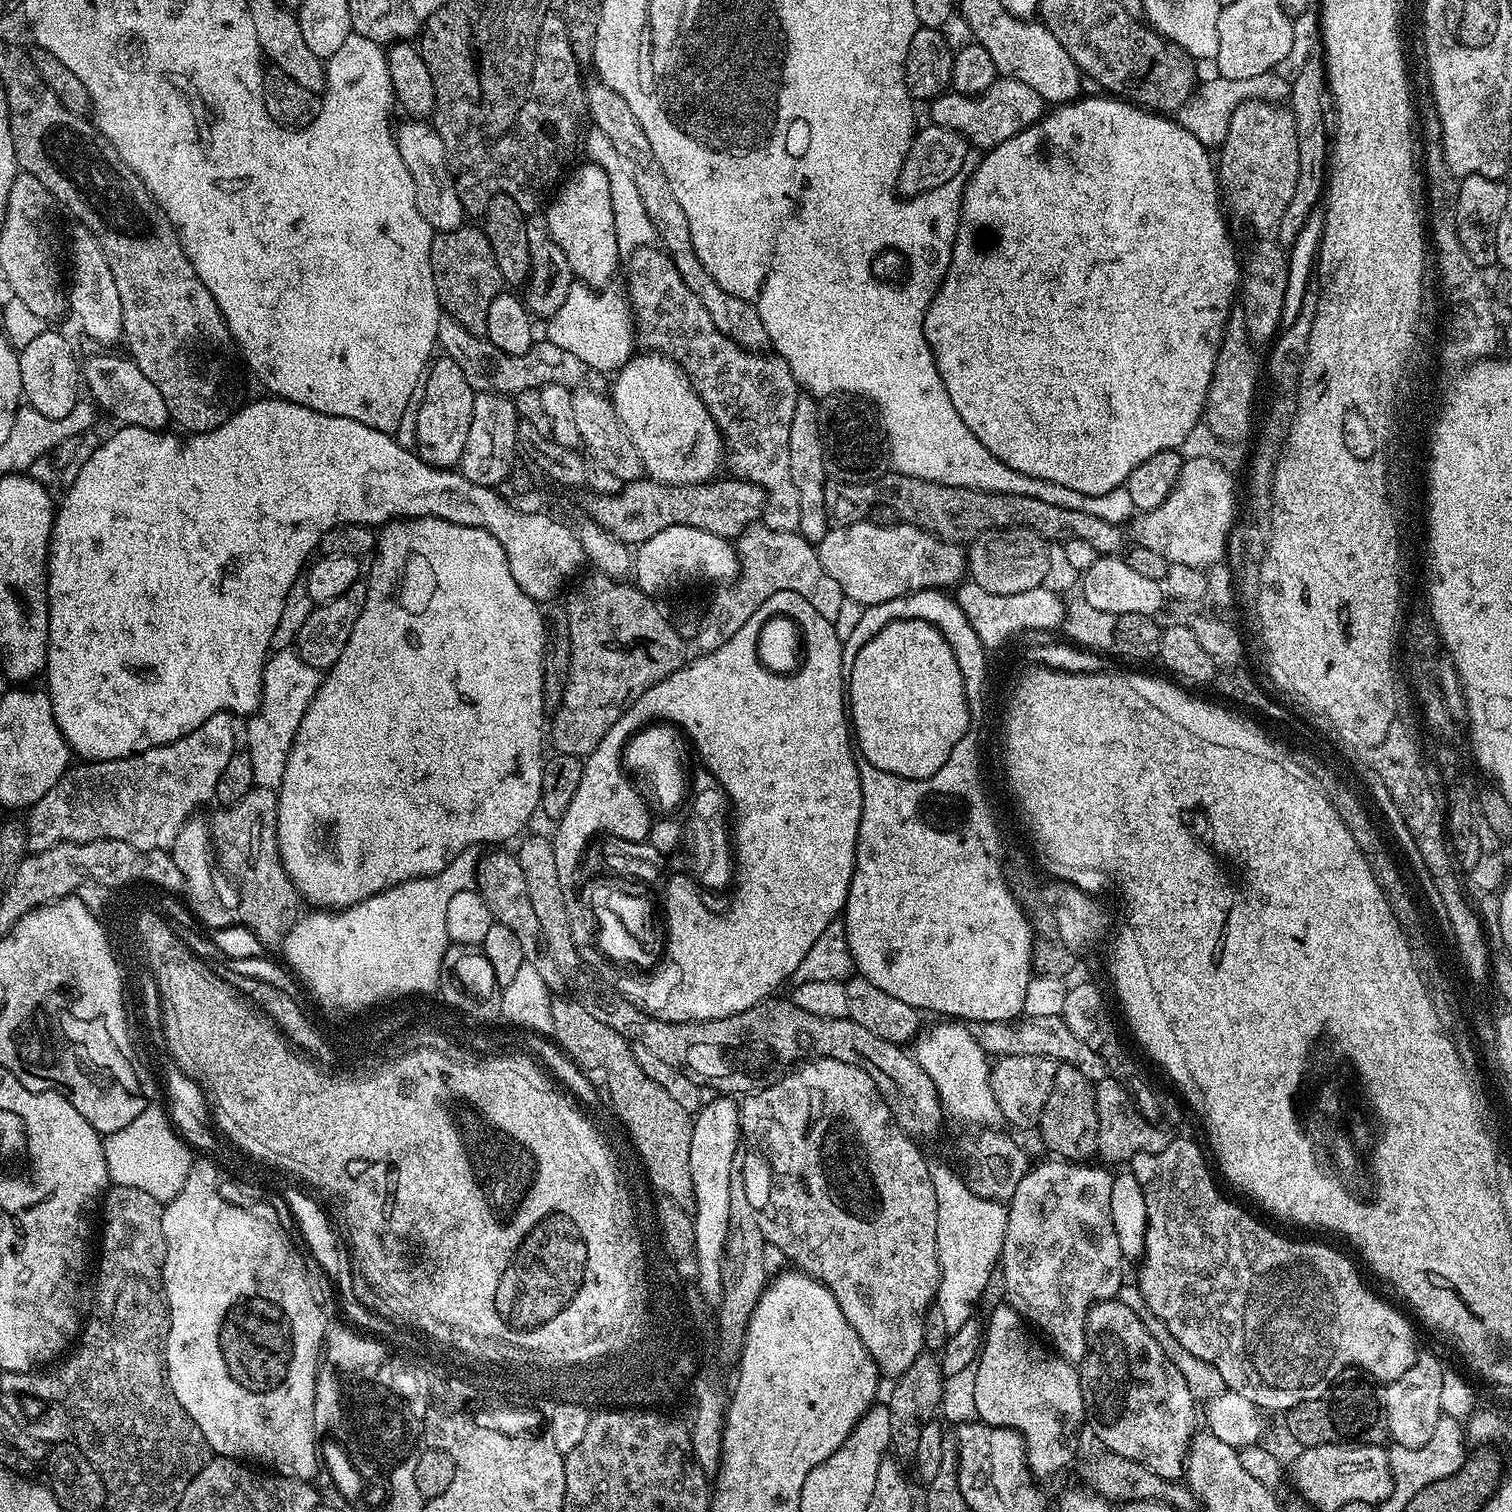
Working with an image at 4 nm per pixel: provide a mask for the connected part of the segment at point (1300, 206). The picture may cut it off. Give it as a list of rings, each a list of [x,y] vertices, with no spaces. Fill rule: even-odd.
[[[1319,59],[1308,60],[1296,76],[1291,79],[1288,107],[1294,114],[1294,126],[1298,137],[1298,179],[1294,186],[1293,197],[1279,220],[1279,243],[1285,248],[1292,246],[1308,216],[1315,213],[1317,202],[1323,197],[1328,172],[1330,138],[1326,136],[1323,98],[1326,98],[1326,68]],[[1320,63],[1320,64],[1319,64]]]

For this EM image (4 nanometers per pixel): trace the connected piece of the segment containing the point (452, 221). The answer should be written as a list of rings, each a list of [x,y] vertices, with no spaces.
[[[411,118],[397,123],[394,128],[396,144],[400,148],[406,169],[410,170],[410,178],[414,178],[414,194],[418,202],[418,211],[422,218],[432,227],[433,233],[449,232],[465,223],[466,213],[458,198],[456,181],[448,166],[446,146],[442,146],[442,138],[438,138],[431,123]]]

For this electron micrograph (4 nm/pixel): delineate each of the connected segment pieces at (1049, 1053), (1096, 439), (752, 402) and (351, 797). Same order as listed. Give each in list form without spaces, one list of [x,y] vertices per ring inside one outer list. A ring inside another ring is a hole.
[[[1032,1017],[1021,1019],[1019,1023],[1010,1023],[999,1020],[998,1022],[986,1022],[985,1020],[971,1025],[972,1037],[982,1046],[982,1050],[989,1057],[1002,1056],[1045,1056],[1060,1064],[1073,1064],[1086,1078],[1093,1082],[1104,1080],[1108,1077],[1106,1062],[1099,1050],[1086,1046],[1079,1038],[1074,1038],[1070,1026],[1066,1026],[1064,1017]]]
[[[1099,94],[1100,96],[1088,96],[1069,100],[1067,104],[1061,104],[1045,111],[1039,120],[1026,126],[1014,138],[1006,138],[997,148],[989,148],[980,157],[980,165],[973,170],[968,177],[968,185],[964,187],[964,197],[960,207],[960,225],[956,231],[956,240],[952,243],[952,261],[940,289],[936,291],[936,297],[924,315],[924,337],[934,354],[934,362],[938,366],[938,374],[942,378],[942,386],[946,386],[946,394],[950,394],[950,402],[954,402],[954,410],[958,410],[958,418],[966,422],[970,434],[994,454],[994,458],[1000,459],[1006,466],[1029,475],[1030,478],[1042,478],[1046,482],[1054,482],[1058,486],[1066,486],[1066,490],[1078,490],[1081,494],[1106,494],[1110,490],[1127,485],[1134,466],[1142,466],[1146,458],[1154,458],[1159,452],[1171,452],[1179,449],[1180,443],[1195,430],[1196,424],[1201,423],[1204,414],[1204,403],[1210,390],[1210,382],[1214,374],[1214,362],[1218,358],[1220,343],[1226,330],[1226,322],[1234,310],[1238,300],[1238,289],[1242,284],[1242,260],[1238,255],[1238,244],[1230,231],[1230,225],[1226,219],[1225,209],[1222,207],[1220,194],[1220,181],[1214,160],[1208,157],[1209,149],[1204,147],[1198,138],[1190,134],[1175,119],[1164,114],[1157,114],[1138,104],[1131,103],[1123,98],[1117,98],[1111,94]],[[956,300],[973,308],[976,312],[956,312]]]
[[[645,246],[635,249],[629,256],[632,257],[626,260],[626,299],[628,307],[632,309],[635,343],[641,349],[669,356],[692,379],[724,440],[726,464],[732,467],[731,475],[764,491],[766,503],[762,522],[772,530],[796,532],[802,518],[802,506],[798,506],[798,486],[790,474],[790,422],[794,422],[798,385],[794,374],[790,374],[790,366],[778,355],[760,356],[764,354],[742,348],[720,333],[709,311],[702,306],[694,291],[686,286],[682,274],[663,247]]]
[[[413,516],[411,518],[397,518],[389,520],[379,529],[376,538],[376,551],[371,557],[372,569],[367,569],[366,606],[354,622],[354,630],[350,630],[350,642],[346,642],[346,650],[338,654],[338,662],[334,662],[332,668],[327,669],[326,675],[320,681],[320,689],[314,694],[306,714],[302,718],[302,726],[298,726],[298,734],[294,734],[294,742],[290,754],[286,758],[286,774],[282,774],[282,782],[276,792],[276,841],[278,842],[278,854],[286,874],[294,882],[294,886],[300,891],[305,901],[312,903],[316,910],[343,910],[370,898],[374,894],[384,892],[388,888],[398,886],[407,880],[417,880],[423,876],[433,876],[442,871],[458,854],[462,854],[468,848],[476,848],[480,844],[492,844],[488,846],[500,846],[503,840],[511,836],[519,837],[524,827],[532,820],[532,815],[537,815],[540,807],[540,791],[542,790],[542,770],[546,759],[546,713],[542,702],[542,674],[544,673],[544,650],[546,647],[546,616],[541,605],[531,600],[514,582],[514,574],[510,574],[510,562],[506,562],[506,550],[502,550],[502,542],[494,538],[481,528],[474,526],[458,526],[454,522],[440,520],[437,516]]]

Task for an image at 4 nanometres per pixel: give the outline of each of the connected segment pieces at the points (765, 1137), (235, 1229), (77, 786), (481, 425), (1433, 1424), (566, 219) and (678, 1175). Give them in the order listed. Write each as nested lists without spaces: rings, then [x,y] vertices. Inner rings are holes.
[[[812,1058],[807,1062],[799,1065],[800,1072],[792,1070],[787,1073],[783,1078],[771,1084],[769,1088],[761,1088],[759,1092],[754,1092],[745,1095],[743,1099],[739,1101],[740,1105],[740,1130],[752,1144],[757,1144],[758,1147],[764,1151],[764,1156],[768,1159],[768,1164],[772,1167],[772,1208],[776,1211],[776,1224],[770,1224],[770,1222],[764,1224],[764,1234],[769,1245],[772,1244],[776,1247],[775,1251],[779,1255],[783,1256],[785,1261],[791,1262],[792,1260],[797,1269],[801,1272],[805,1272],[808,1276],[813,1276],[818,1282],[822,1282],[830,1290],[830,1294],[834,1294],[834,1298],[838,1302],[838,1306],[842,1310],[842,1314],[846,1314],[846,1322],[850,1322],[850,1326],[854,1326],[854,1330],[858,1334],[858,1338],[866,1346],[866,1350],[874,1358],[876,1368],[880,1371],[881,1377],[895,1378],[906,1374],[906,1370],[910,1370],[910,1366],[914,1366],[916,1359],[925,1351],[924,1348],[924,1319],[928,1316],[928,1308],[930,1312],[930,1305],[936,1299],[936,1287],[940,1281],[940,1267],[938,1266],[938,1246],[936,1245],[936,1239],[938,1238],[938,1198],[934,1194],[934,1186],[932,1185],[932,1170],[929,1161],[924,1161],[924,1156],[920,1153],[920,1148],[915,1139],[909,1136],[899,1124],[896,1123],[892,1112],[888,1108],[888,1103],[882,1098],[882,1094],[878,1090],[878,1086],[874,1082],[874,1078],[870,1078],[870,1074],[866,1074],[866,1070],[858,1070],[858,1066],[850,1066],[846,1062],[838,1062],[834,1058]],[[840,1184],[844,1188],[852,1188],[852,1209],[836,1208],[840,1204]]]
[[[193,1159],[186,1186],[173,1200],[164,1204],[162,1214],[162,1234],[166,1234],[166,1258],[164,1259],[164,1299],[168,1302],[168,1340],[164,1344],[166,1379],[172,1396],[178,1398],[182,1410],[190,1414],[194,1426],[202,1430],[202,1438],[215,1455],[228,1456],[231,1460],[251,1462],[263,1466],[278,1476],[289,1476],[309,1482],[317,1478],[316,1471],[322,1468],[318,1455],[318,1393],[315,1390],[316,1372],[322,1361],[325,1345],[325,1309],[314,1301],[306,1280],[305,1257],[301,1249],[288,1241],[289,1233],[277,1226],[271,1219],[263,1220],[256,1212],[243,1203],[232,1203],[216,1196],[216,1189],[210,1186],[210,1174],[217,1167],[213,1161]]]
[[[219,712],[214,714],[214,718],[206,718],[198,730],[166,746],[151,748],[137,756],[82,763],[80,771],[58,778],[57,784],[27,809],[26,831],[32,835],[32,846],[47,848],[56,840],[89,840],[97,837],[99,840],[126,842],[143,852],[170,850],[174,846],[174,838],[178,838],[178,830],[182,830],[184,823],[191,820],[207,800],[211,801],[215,797],[222,769],[238,748],[235,723],[237,721],[231,712]]]
[[[477,392],[474,398],[474,414],[470,422],[470,434],[466,434],[466,450],[458,465],[459,472],[478,486],[496,488],[509,479],[511,464],[518,456],[516,442],[516,402],[512,396],[500,392]]]
[[[1421,1351],[1410,1366],[1410,1370],[1406,1370],[1406,1374],[1402,1374],[1396,1380],[1389,1380],[1383,1385],[1382,1407],[1392,1444],[1417,1448],[1426,1446],[1426,1442],[1434,1438],[1434,1430],[1438,1430],[1438,1422],[1442,1415],[1440,1399],[1444,1369],[1445,1365],[1440,1364],[1438,1357]]]
[[[591,162],[583,163],[577,163],[567,173],[560,185],[560,193],[547,205],[548,229],[554,242],[562,246],[562,254],[566,254],[566,262],[570,262],[573,277],[589,288],[603,290],[613,283],[612,275],[615,274],[616,267],[619,264],[621,267],[622,249],[614,230],[610,178],[606,178],[606,170],[602,170],[602,166]]]
[[[553,999],[550,1014],[555,1019],[556,1044],[576,1064],[590,1082],[596,1080],[600,1087],[610,1086],[614,1105],[628,1122],[640,1151],[647,1160],[649,1172],[664,1192],[675,1196],[680,1203],[696,1207],[694,1178],[690,1178],[690,1138],[692,1137],[693,1113],[682,1110],[654,1078],[646,1078],[638,1058],[634,1058],[632,1044],[618,1030],[610,1030],[606,1022],[598,1022],[575,1000]]]

